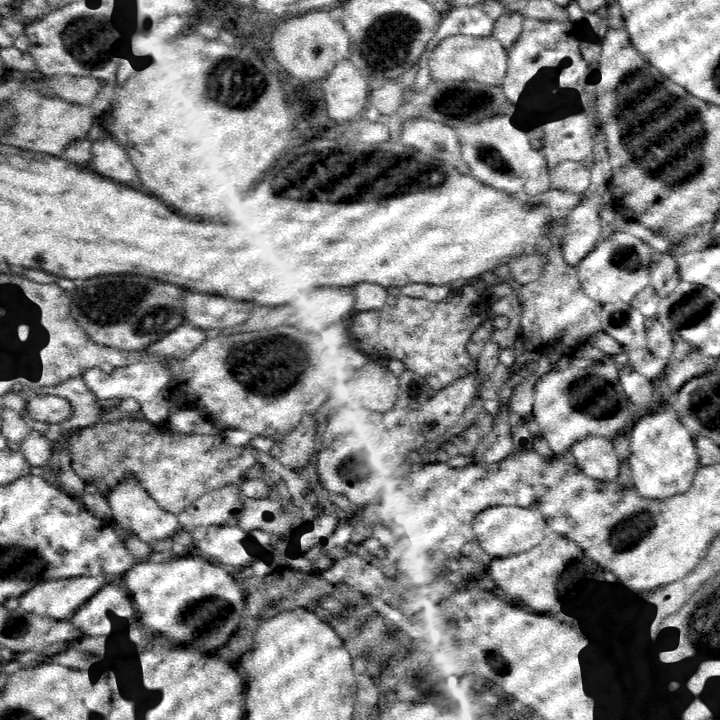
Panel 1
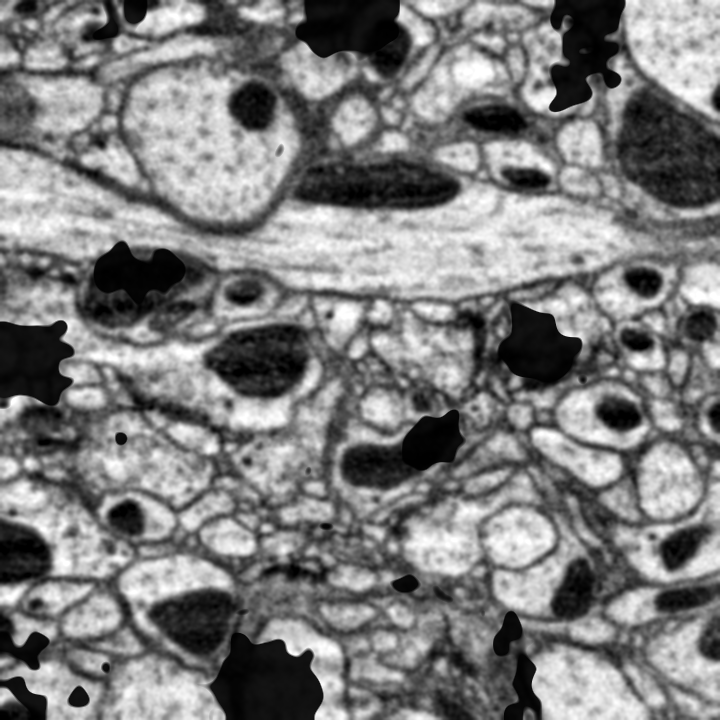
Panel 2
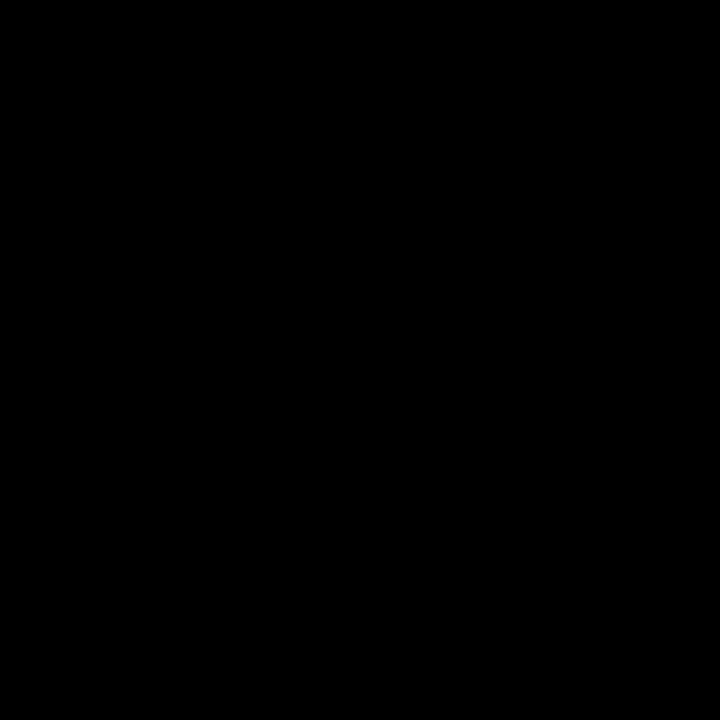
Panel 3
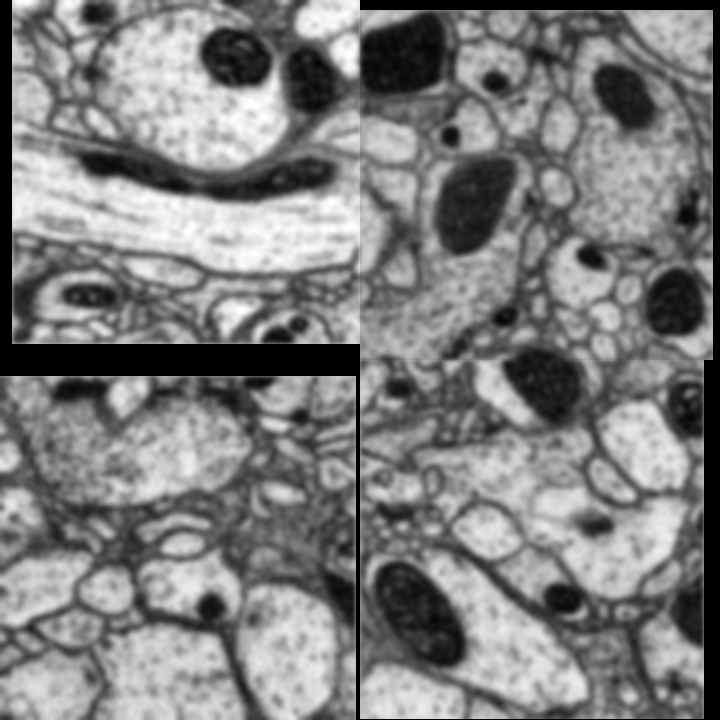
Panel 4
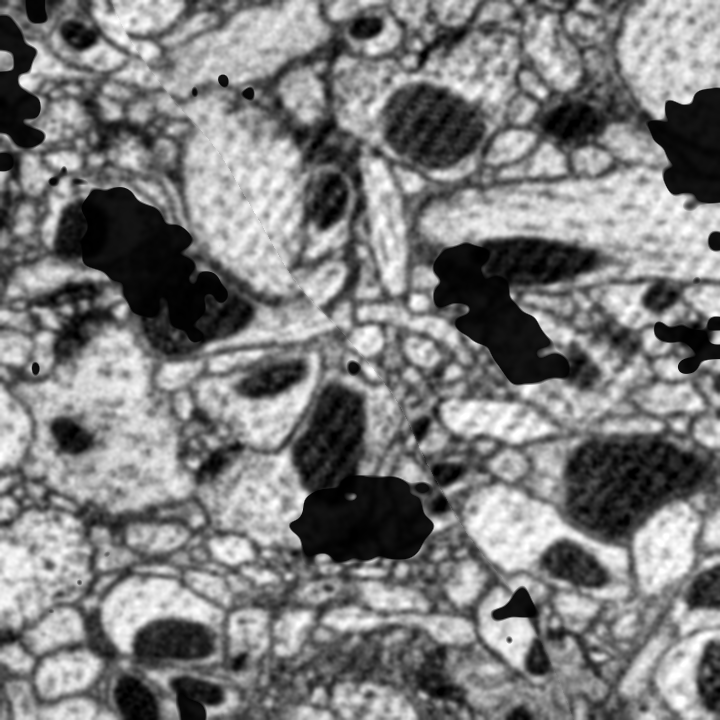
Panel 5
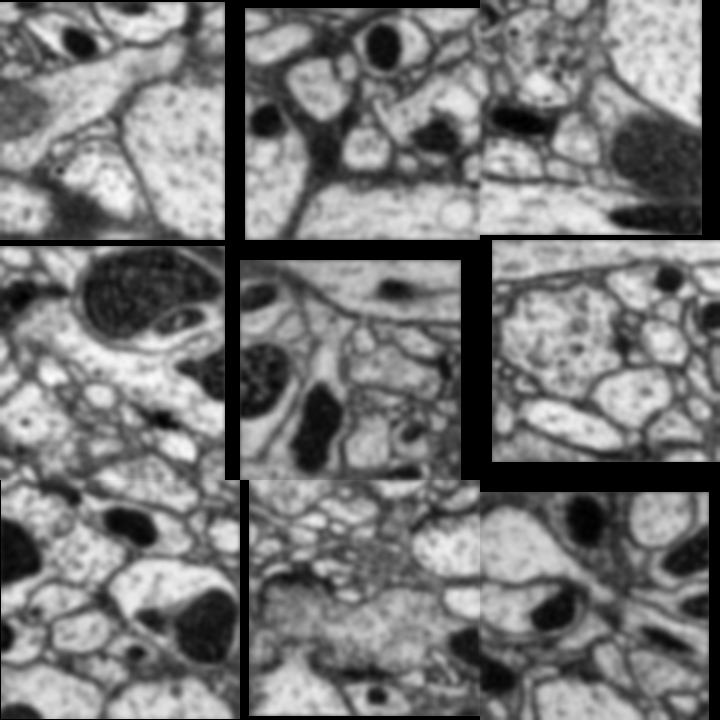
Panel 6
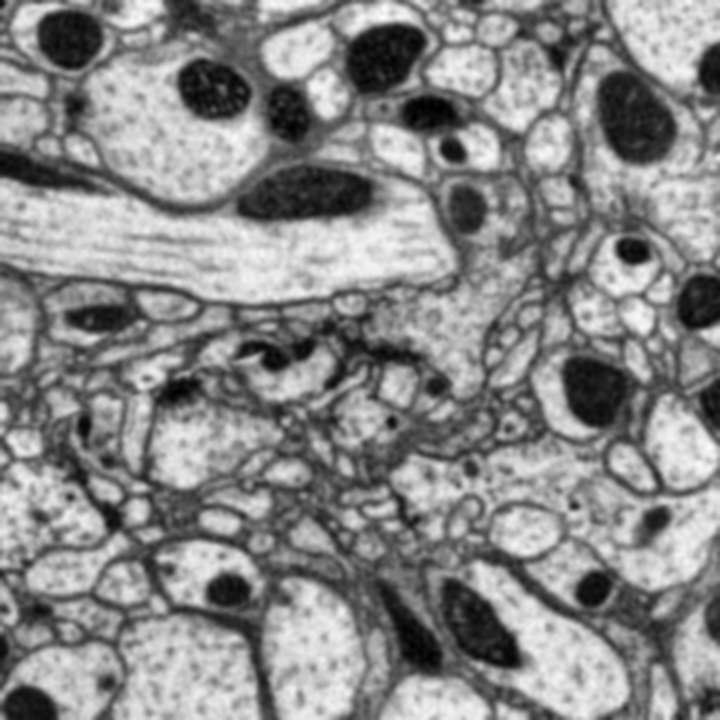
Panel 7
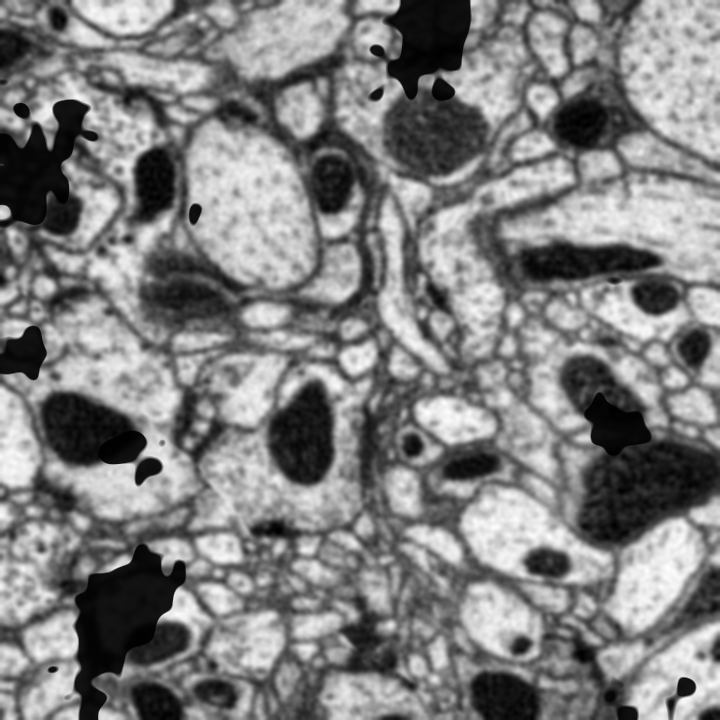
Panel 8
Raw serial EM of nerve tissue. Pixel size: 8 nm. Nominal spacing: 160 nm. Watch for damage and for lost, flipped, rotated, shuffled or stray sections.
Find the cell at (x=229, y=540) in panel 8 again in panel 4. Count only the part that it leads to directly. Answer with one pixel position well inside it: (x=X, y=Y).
(x=181, y=544)

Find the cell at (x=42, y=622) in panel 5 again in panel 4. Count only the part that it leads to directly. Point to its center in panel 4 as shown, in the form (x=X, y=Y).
(x=44, y=583)

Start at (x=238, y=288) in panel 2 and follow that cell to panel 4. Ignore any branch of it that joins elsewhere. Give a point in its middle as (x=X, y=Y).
(x=165, y=271)

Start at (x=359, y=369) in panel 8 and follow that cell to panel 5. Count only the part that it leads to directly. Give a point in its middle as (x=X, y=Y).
(x=366, y=342)

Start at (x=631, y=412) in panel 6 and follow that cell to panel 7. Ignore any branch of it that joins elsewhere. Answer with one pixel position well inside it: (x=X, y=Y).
(x=581, y=395)

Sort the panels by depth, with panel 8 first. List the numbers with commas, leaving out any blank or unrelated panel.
8, 5, 6, 2, 1, 7, 4

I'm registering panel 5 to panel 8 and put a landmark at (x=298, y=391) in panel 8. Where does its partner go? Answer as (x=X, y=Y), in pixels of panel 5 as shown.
(x=316, y=412)

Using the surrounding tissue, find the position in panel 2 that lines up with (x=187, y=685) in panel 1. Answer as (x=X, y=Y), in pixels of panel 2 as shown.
(x=183, y=676)

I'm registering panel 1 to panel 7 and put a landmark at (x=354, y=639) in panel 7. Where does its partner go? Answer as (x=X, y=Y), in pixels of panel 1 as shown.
(x=341, y=655)

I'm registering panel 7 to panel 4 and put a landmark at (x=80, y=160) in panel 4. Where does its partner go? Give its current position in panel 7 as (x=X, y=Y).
(x=51, y=184)

